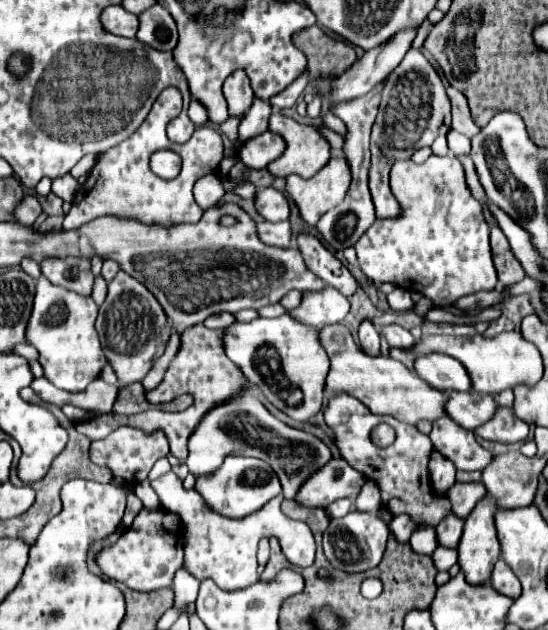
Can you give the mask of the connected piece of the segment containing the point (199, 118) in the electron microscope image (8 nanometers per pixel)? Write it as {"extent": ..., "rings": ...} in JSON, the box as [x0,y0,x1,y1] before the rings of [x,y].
{"extent":[188,100,208,126],"rings":[[[190,100],[190,108],[188,108],[188,116],[196,126],[204,126],[208,122],[208,110],[204,108],[204,104],[200,104],[198,100]]]}

